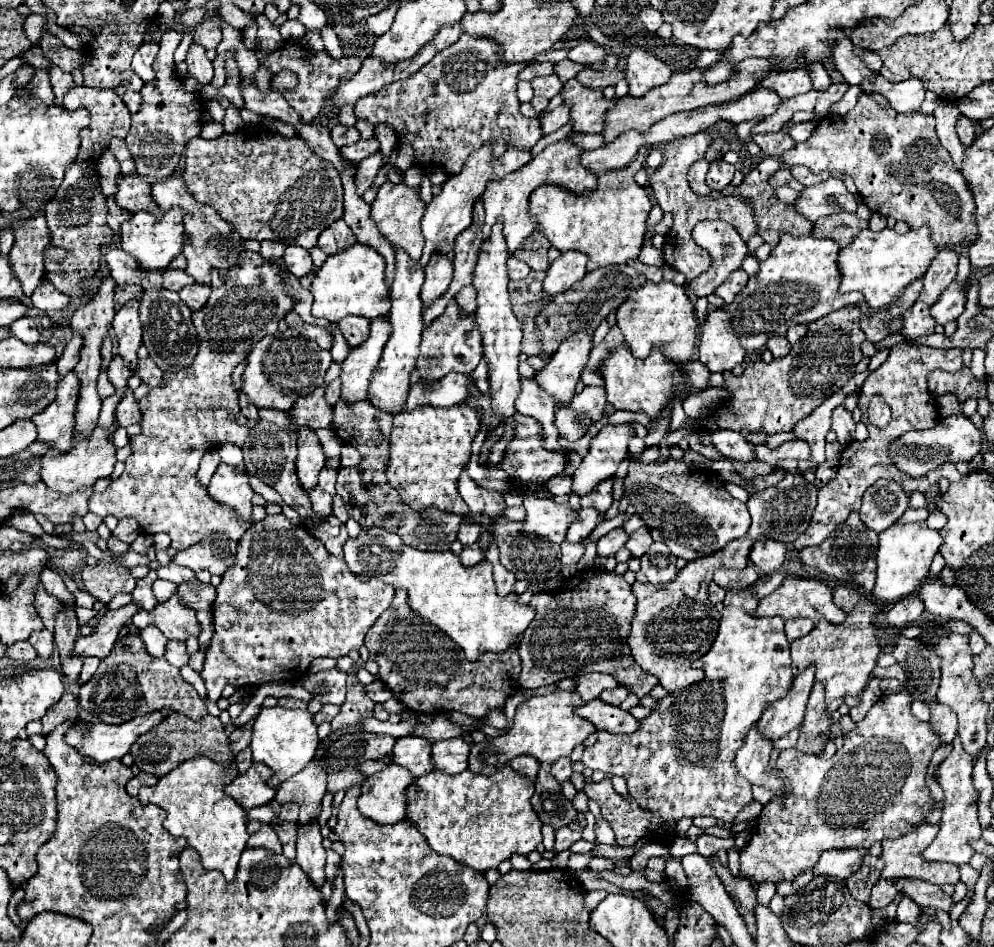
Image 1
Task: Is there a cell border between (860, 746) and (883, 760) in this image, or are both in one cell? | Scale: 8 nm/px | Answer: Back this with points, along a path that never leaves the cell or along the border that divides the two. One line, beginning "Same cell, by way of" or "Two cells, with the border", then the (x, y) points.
Same cell, by way of (872, 753)

